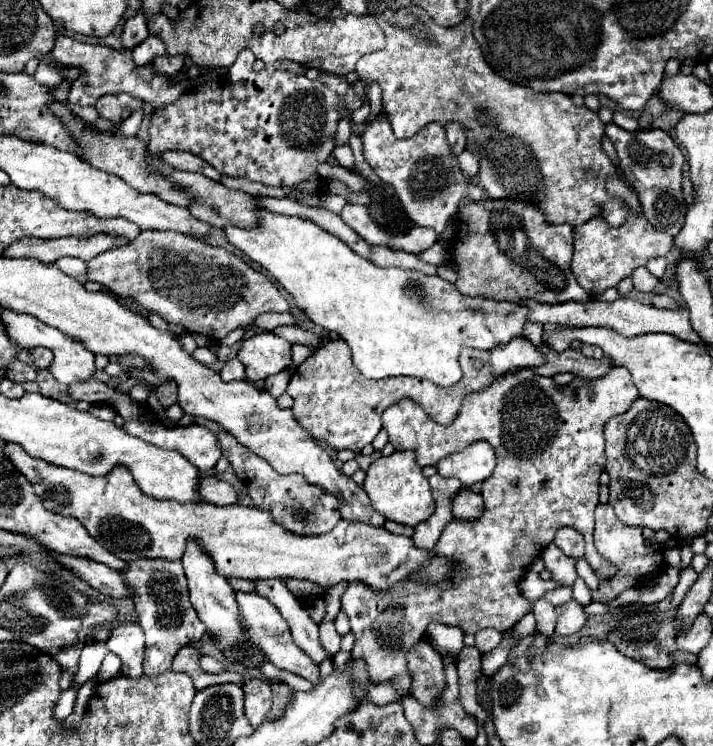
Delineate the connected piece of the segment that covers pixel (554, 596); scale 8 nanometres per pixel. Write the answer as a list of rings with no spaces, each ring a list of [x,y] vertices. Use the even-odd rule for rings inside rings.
[[[560,587],[553,590],[553,593],[547,593],[543,595],[543,599],[551,601],[553,605],[563,605],[572,599],[572,588],[571,587]]]

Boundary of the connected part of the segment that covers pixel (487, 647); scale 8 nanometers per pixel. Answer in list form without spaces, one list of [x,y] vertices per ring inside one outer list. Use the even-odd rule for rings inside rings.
[[[483,629],[483,631],[475,633],[475,647],[481,653],[493,651],[499,645],[499,641],[501,641],[501,633],[495,631],[495,629]]]

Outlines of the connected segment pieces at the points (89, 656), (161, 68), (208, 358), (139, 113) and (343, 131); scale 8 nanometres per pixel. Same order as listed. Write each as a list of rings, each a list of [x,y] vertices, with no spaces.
[[[89,639],[87,645],[85,645],[85,649],[83,649],[83,653],[81,653],[79,673],[77,673],[77,681],[75,681],[75,683],[81,683],[81,685],[83,685],[83,683],[89,681],[91,677],[95,677],[97,671],[99,671],[99,667],[101,667],[101,661],[103,661],[105,653],[107,653],[105,643]]]
[[[163,55],[163,57],[157,57],[157,59],[153,61],[153,71],[155,71],[157,75],[173,77],[173,75],[177,75],[177,73],[183,69],[183,63],[185,63],[183,59],[185,59],[183,55],[173,55],[173,57]]]
[[[197,347],[191,355],[196,361],[207,366],[212,365],[216,361],[216,356],[209,347]]]
[[[134,110],[130,114],[129,118],[124,122],[116,132],[115,135],[124,135],[124,136],[135,136],[139,130],[144,113],[142,110]]]
[[[341,119],[339,121],[339,127],[337,127],[337,133],[335,133],[335,143],[337,145],[345,145],[351,137],[351,119]]]

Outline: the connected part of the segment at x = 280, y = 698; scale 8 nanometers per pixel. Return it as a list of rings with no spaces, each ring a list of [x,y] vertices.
[[[273,683],[271,689],[273,689],[273,707],[267,713],[267,719],[275,721],[275,719],[279,719],[283,715],[285,707],[287,707],[287,693],[293,693],[293,691],[283,683]]]

